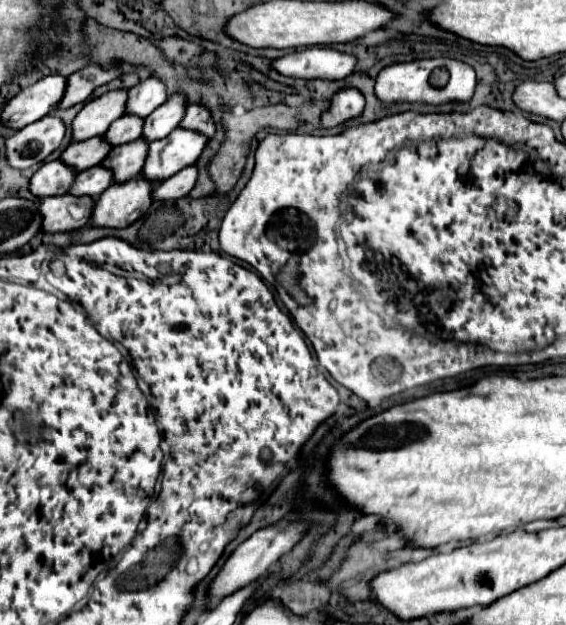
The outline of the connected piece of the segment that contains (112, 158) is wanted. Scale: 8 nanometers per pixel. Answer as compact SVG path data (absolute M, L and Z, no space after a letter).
M138 138L136 142L114 146L102 160L102 166L114 170L114 182L126 182L142 172L146 156L148 156L148 142L144 142L144 138Z

